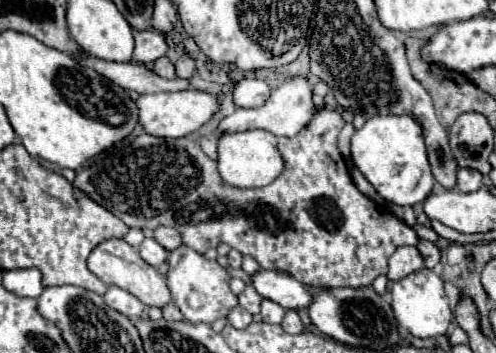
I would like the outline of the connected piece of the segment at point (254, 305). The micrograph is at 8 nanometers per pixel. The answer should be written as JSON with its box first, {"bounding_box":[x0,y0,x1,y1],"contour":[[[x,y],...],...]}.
{"bounding_box":[239,285,261,313],"contour":[[[247,285],[245,291],[239,295],[239,305],[245,307],[249,313],[259,313],[261,311],[261,295],[255,291],[253,285]]]}

